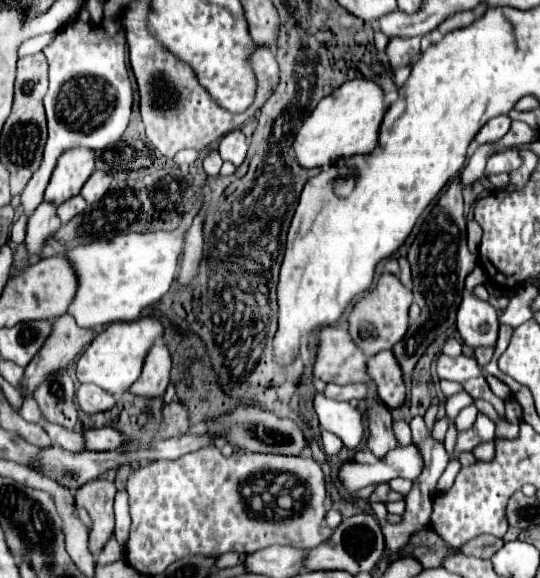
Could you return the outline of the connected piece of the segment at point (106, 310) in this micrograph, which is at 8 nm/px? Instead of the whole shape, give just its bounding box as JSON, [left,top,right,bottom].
[63,228,183,328]

